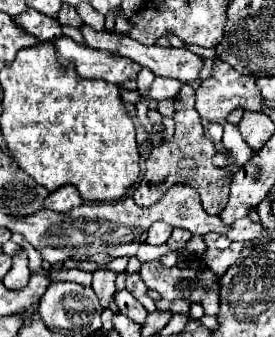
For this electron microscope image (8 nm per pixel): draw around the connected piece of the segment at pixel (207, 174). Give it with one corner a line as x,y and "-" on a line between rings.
183,84
179,96
175,98
175,118
173,118
175,134
171,140
161,142
161,146
151,150
151,154
147,158
145,178
139,182
139,186
133,194
133,200
137,202
137,206
153,204
153,200
159,200
165,194
165,188
169,188
169,184
173,184
173,180
185,180
185,184
197,188
205,212
209,212
211,216
217,216
225,208
225,204
229,200
231,176
225,170
215,168
211,162
211,158
217,154
217,150
215,150
211,138
205,136
201,118
195,110
193,96
195,96
195,90
189,84

